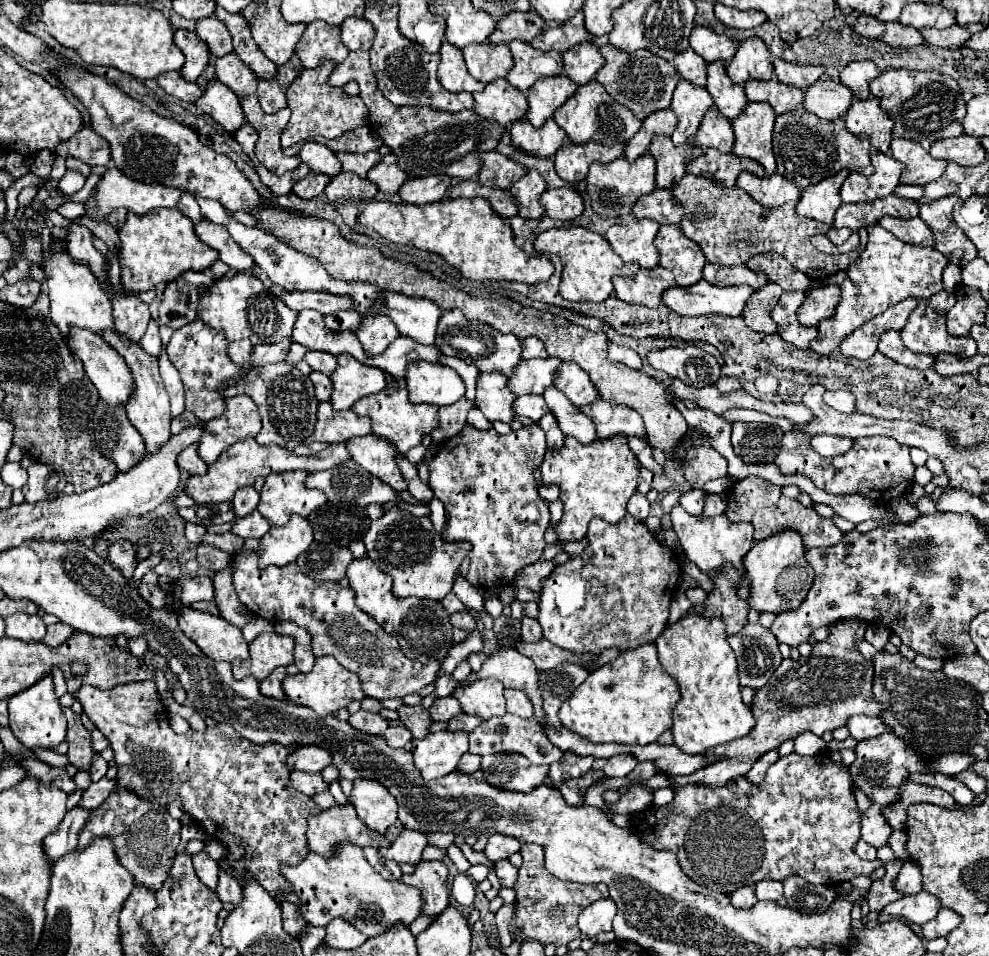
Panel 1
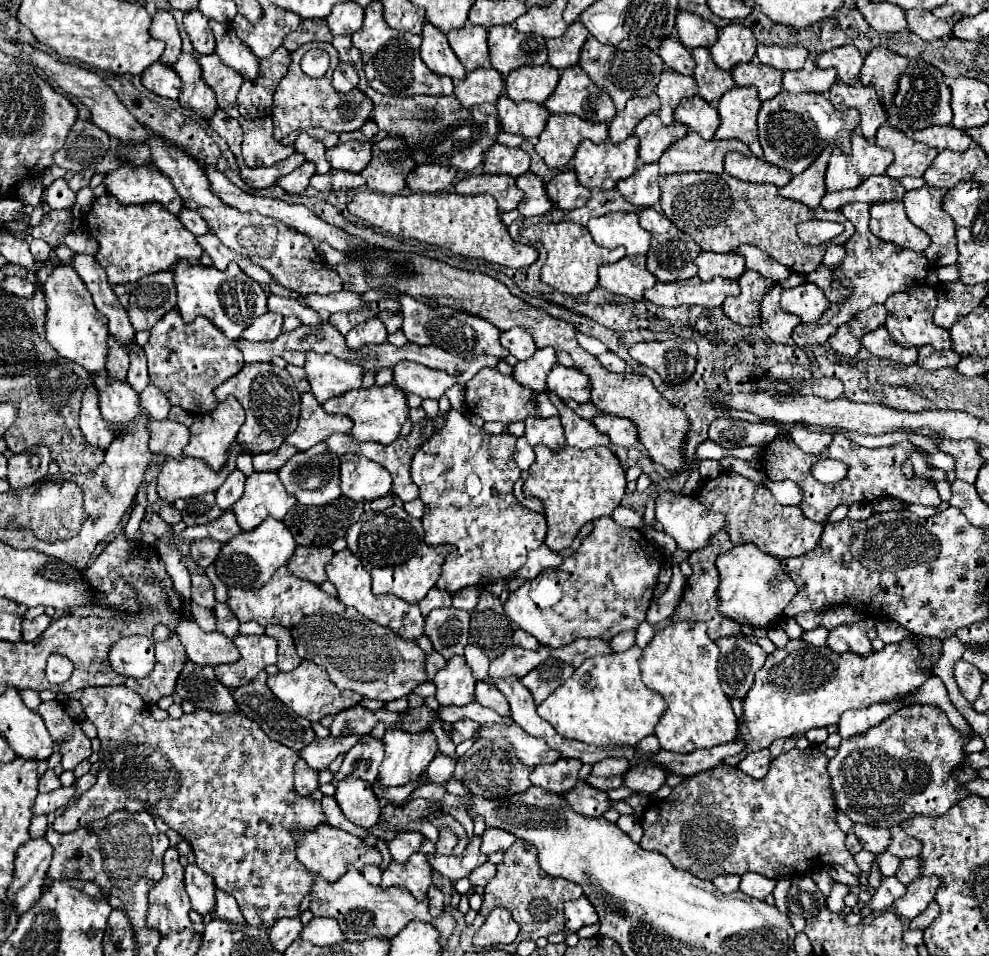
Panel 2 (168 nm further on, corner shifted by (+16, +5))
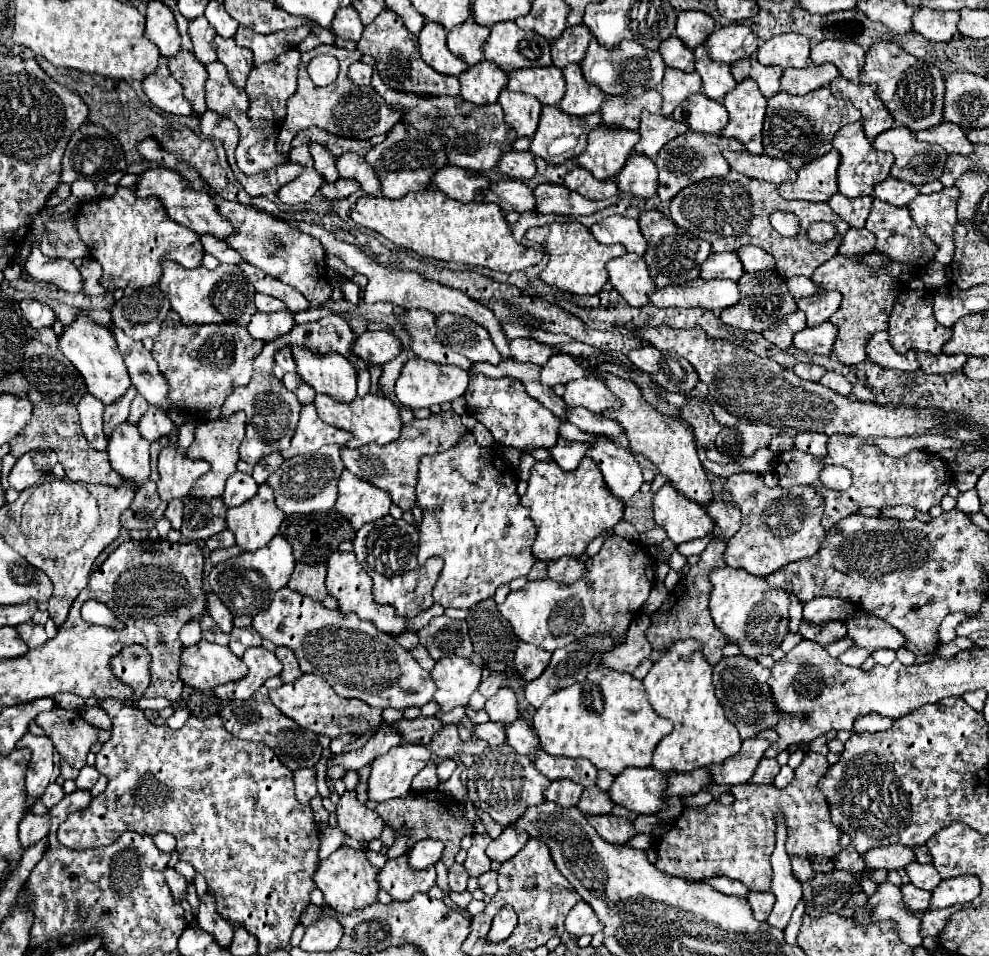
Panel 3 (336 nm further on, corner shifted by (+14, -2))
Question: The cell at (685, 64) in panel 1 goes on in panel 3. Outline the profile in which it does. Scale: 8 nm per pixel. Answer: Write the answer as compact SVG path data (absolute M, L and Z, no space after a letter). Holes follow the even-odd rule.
M670 36L662 46L658 48L662 60L670 68L678 68L682 72L692 72L694 70L694 52L680 42L678 36Z

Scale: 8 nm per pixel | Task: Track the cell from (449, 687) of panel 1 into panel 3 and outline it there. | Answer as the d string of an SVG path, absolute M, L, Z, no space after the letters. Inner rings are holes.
M420 644L414 646L414 648L410 648L410 654L412 654L414 660L416 660L424 670L428 670L428 672L430 672L430 670L434 668L434 664L436 664L436 662L430 658L430 654L428 654Z

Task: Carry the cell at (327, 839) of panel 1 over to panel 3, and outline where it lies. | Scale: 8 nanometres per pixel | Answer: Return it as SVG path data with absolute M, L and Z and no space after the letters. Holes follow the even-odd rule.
M342 846L336 852L332 852L326 860L320 862L320 868L314 874L314 882L322 890L324 902L332 910L336 910L338 914L350 914L350 912L354 912L358 908L366 908L370 904L378 902L380 886L378 886L376 878L372 878L372 872L378 872L378 868L374 868L366 860L364 852L348 848L348 846Z

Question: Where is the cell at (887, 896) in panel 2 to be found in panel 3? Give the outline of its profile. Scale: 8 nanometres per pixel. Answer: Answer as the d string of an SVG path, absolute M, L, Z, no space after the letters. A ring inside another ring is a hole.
M902 884L902 894L904 894L904 902L906 906L916 912L926 912L930 908L930 892L928 890L920 890L914 884Z

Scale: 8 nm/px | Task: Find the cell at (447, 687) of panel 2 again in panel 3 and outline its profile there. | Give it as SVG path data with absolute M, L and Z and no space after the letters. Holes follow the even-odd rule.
M446 656L436 660L430 674L436 684L434 700L440 704L442 712L450 712L456 706L468 704L472 692L480 684L482 668L460 656Z

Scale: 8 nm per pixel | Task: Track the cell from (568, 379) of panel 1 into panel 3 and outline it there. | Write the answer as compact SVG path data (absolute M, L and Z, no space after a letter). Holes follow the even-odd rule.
M586 376L566 384L562 400L568 406L584 406L592 412L616 410L618 406L622 406L622 402L618 402L618 398L610 392L610 388L596 376Z

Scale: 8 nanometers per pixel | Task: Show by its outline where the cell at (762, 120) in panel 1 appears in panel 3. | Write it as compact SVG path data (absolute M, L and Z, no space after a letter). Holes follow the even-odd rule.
M746 78L744 82L736 84L736 88L724 96L724 106L730 114L730 120L722 128L720 136L740 140L752 154L764 154L762 122L766 98L758 90L756 82Z

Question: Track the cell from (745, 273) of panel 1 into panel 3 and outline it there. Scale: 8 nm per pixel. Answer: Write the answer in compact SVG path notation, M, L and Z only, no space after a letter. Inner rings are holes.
M712 252L706 258L704 266L700 268L700 278L704 278L704 280L728 278L728 280L738 282L738 278L742 274L744 274L744 268L742 268L742 262L736 252L722 252L722 254Z

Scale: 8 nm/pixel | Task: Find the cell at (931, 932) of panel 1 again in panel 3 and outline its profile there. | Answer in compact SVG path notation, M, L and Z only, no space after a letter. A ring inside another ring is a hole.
M958 904L958 906L950 906L950 908L942 908L942 910L928 910L928 912L924 912L920 934L922 936L938 936L942 932L942 928L946 926L948 918L954 912L958 912L958 910L966 908L966 906L968 904Z

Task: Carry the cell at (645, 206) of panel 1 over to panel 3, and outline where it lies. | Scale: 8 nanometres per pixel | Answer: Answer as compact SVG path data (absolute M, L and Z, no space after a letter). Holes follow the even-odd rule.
M630 154L616 180L620 192L638 198L650 198L656 194L658 188L658 170L650 158L642 154Z

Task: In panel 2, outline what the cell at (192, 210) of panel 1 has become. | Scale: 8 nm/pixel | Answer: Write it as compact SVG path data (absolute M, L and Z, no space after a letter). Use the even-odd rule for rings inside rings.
M184 207L184 209L180 211L178 219L180 219L182 225L184 225L190 233L194 233L194 235L208 233L208 225L206 225L206 221L204 221L196 211L192 211L192 209L186 209L186 207Z

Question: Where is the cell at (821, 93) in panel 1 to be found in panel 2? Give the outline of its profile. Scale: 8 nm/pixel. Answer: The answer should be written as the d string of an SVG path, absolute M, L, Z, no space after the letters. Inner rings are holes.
M798 69L798 71L786 71L782 77L782 87L788 93L828 93L832 83L836 83L836 69L818 69L812 71Z

